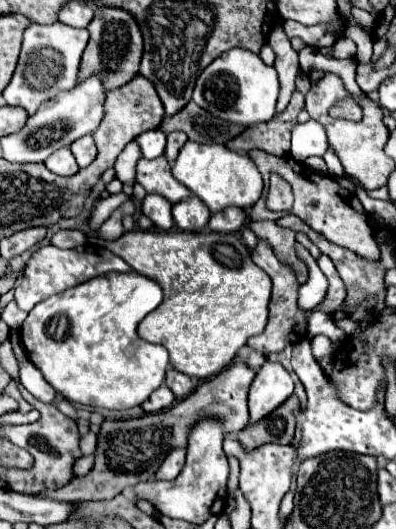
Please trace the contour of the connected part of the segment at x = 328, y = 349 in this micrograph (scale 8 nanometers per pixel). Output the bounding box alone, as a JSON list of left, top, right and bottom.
[311,336,335,360]

